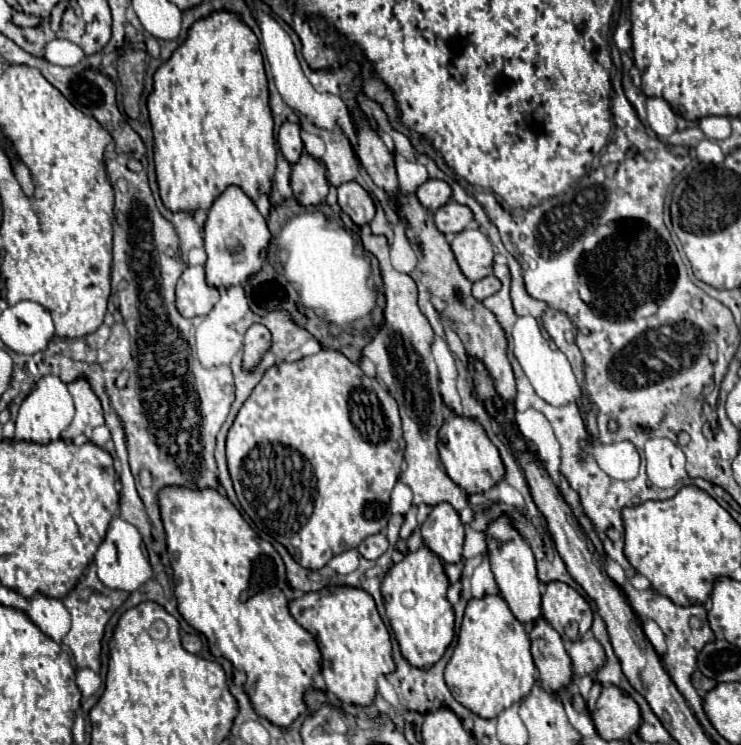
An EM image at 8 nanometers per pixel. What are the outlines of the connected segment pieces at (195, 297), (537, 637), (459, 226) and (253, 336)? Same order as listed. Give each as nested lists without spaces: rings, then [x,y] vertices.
[[[188,267],[176,285],[176,307],[184,317],[206,315],[218,301],[218,289],[208,285],[204,267]]]
[[[538,617],[532,623],[528,637],[532,643],[534,665],[540,673],[540,679],[544,681],[544,689],[558,693],[572,681],[572,661],[562,645],[560,635],[544,617]]]
[[[448,201],[434,213],[434,219],[436,219],[436,227],[444,235],[448,235],[448,233],[460,233],[462,229],[466,229],[472,223],[474,215],[470,207],[460,205],[456,201]]]
[[[254,323],[244,335],[244,369],[252,371],[260,361],[260,357],[268,351],[268,345],[270,345],[270,331],[264,325]]]

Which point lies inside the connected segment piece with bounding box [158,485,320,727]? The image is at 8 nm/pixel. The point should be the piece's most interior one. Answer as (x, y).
(215, 555)

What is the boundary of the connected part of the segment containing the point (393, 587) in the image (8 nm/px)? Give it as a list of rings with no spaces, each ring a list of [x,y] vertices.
[[[426,545],[416,551],[408,551],[406,557],[392,565],[392,569],[382,579],[382,599],[386,605],[386,615],[390,627],[404,649],[404,657],[412,665],[432,665],[444,655],[444,649],[454,637],[454,609],[446,599],[450,583],[444,573],[444,565],[438,555],[434,555]]]

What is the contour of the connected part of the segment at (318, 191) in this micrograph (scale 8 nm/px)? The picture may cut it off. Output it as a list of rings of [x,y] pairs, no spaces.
[[[308,153],[292,165],[292,191],[300,205],[318,205],[326,201],[328,179],[324,165]]]

